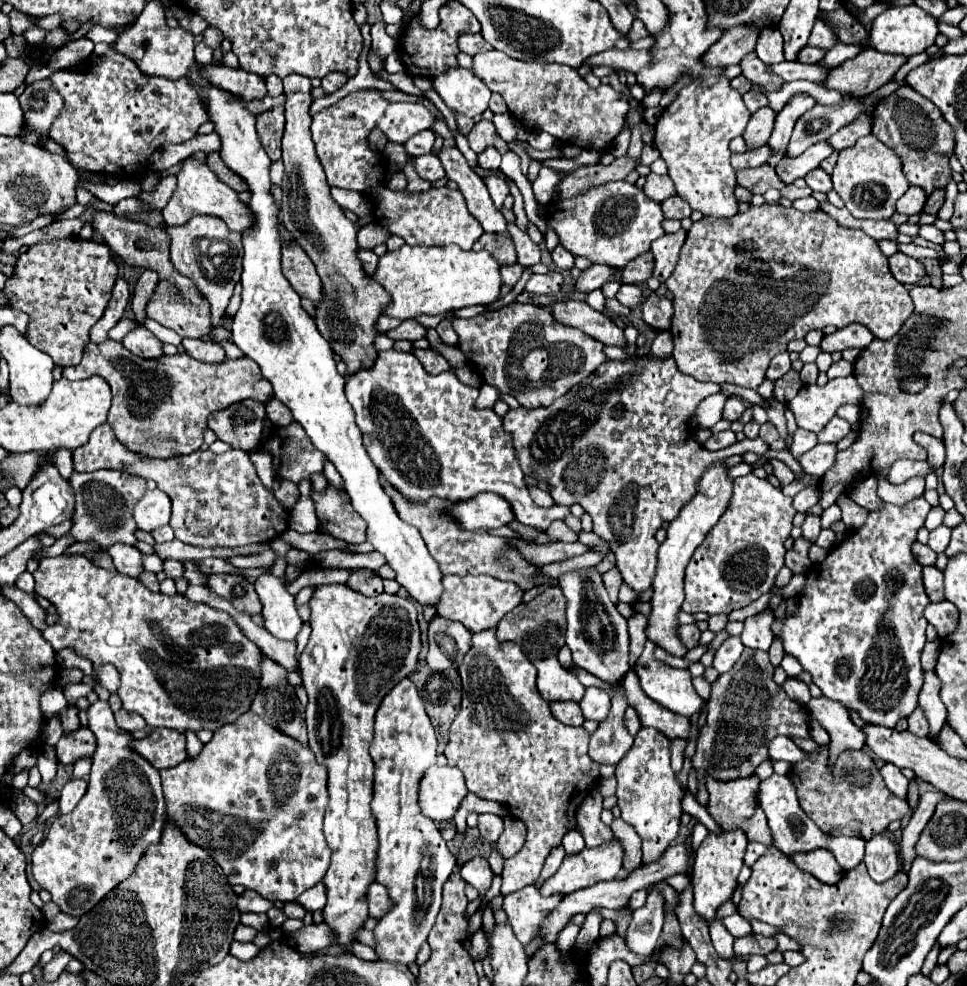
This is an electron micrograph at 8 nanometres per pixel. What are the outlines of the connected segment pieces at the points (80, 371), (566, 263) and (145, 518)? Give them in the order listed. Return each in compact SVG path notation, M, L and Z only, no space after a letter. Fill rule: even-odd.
M113 339L101 345L89 343L83 351L83 361L75 367L63 369L63 377L69 381L85 379L89 375L103 377L113 389L113 405L109 409L107 423L111 423L117 439L129 451L139 451L141 455L159 457L159 459L167 459L167 455L159 455L159 447L165 447L169 453L181 453L181 455L189 455L197 451L203 445L203 429L207 427L207 417L213 411L225 409L243 399L255 399L255 401L267 403L273 397L271 385L261 377L261 371L259 367L255 367L253 359L247 359L245 355L239 359L227 359L221 363L201 363L189 357L187 353L161 355L159 359L143 359L143 357L129 353L123 347L123 343L113 341Z
M557 245L551 253L553 257L553 263L559 267L559 269L571 269L573 267L573 255L563 247L563 245Z
M159 489L147 491L143 495L143 499L135 505L133 517L137 521L137 527L143 531L155 531L155 529L167 525L169 517L171 517L169 495Z

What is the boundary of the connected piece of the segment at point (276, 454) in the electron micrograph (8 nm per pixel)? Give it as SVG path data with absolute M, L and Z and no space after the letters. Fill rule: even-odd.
M289 423L287 427L275 427L273 433L267 437L263 447L273 455L273 473L275 479L287 479L299 485L303 479L311 479L315 473L323 473L323 465L327 463L327 457L313 447L313 443L307 439L307 433L299 423Z

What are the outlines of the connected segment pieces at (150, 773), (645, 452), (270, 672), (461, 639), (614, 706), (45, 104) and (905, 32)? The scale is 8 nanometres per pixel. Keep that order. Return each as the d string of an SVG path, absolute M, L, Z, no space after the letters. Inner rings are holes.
M107 701L93 703L87 715L89 715L89 729L97 737L97 751L93 757L87 795L71 813L59 815L51 823L47 837L35 847L33 859L31 859L33 877L39 883L39 887L51 893L53 903L57 903L63 913L69 913L75 917L81 917L87 911L91 911L95 903L99 903L111 889L115 889L123 879L127 879L135 871L147 847L159 843L163 827L167 823L159 769L151 767L147 759L143 759L137 751L133 751L131 747L131 743L135 741L133 735L129 735L127 731L119 731Z
M643 355L643 357L635 357L635 359L627 359L627 361L607 361L603 363L603 367L599 367L595 373L591 373L587 379L583 379L581 385L575 385L567 395L555 399L553 405L549 407L537 407L537 409L525 409L525 407L517 407L517 409L511 409L505 417L503 417L503 425L505 425L505 431L511 431L513 433L513 441L515 441L515 451L517 451L517 457L519 457L519 463L521 463L521 469L523 471L531 471L537 479L543 479L543 481L549 481L551 483L551 497L555 499L557 505L567 505L571 507L573 503L579 503L591 517L593 517L593 533L597 533L599 537L603 537L609 545L611 545L611 551L615 551L617 555L617 569L621 571L623 575L623 581L635 591L635 593L641 593L645 589L651 587L651 579L655 577L655 567L657 567L657 549L659 549L659 543L655 541L655 531L663 525L663 521L667 519L675 519L681 511L683 505L687 505L693 497L695 497L695 491L697 491L697 481L701 479L701 475L705 473L705 469L713 467L713 463L729 457L727 449L725 451L709 451L705 449L701 443L695 441L693 437L693 429L689 425L689 415L695 413L697 405L719 391L719 385L713 385L713 383L703 383L703 381L697 381L695 377L691 375L683 375L675 363L673 357L665 357L665 359L659 359L659 357L651 357L651 355ZM573 461L573 475L565 475L565 469L569 467L569 463Z
M263 659L261 663L261 691L255 695L255 701L251 705L251 711L257 713L265 723L271 727L283 731L285 735L291 735L295 741L307 745L307 725L305 725L305 707L295 695L295 689L287 683L287 671L279 667L271 659Z
M433 615L433 619L429 621L429 651L427 651L427 665L433 671L459 667L469 647L471 633L461 623Z
M617 689L611 699L611 711L605 721L599 723L599 729L591 735L589 757L597 763L619 763L621 757L631 749L633 737L627 733L623 725L623 713L627 709L627 701L623 693Z
M43 79L27 85L19 103L25 117L25 129L19 137L27 143L43 147L53 121L63 109L63 97L55 91L55 87L51 87L49 79Z
M907 5L907 7L887 7L871 27L871 45L881 53L897 53L903 57L911 57L915 53L923 53L927 47L935 43L935 37L939 35L937 21L927 15L921 7Z

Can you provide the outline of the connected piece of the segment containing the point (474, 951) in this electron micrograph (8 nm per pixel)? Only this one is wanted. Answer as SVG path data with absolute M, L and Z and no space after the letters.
M481 927L471 937L471 949L469 949L469 953L471 953L473 959L485 959L485 955L487 955L487 939L485 939Z

